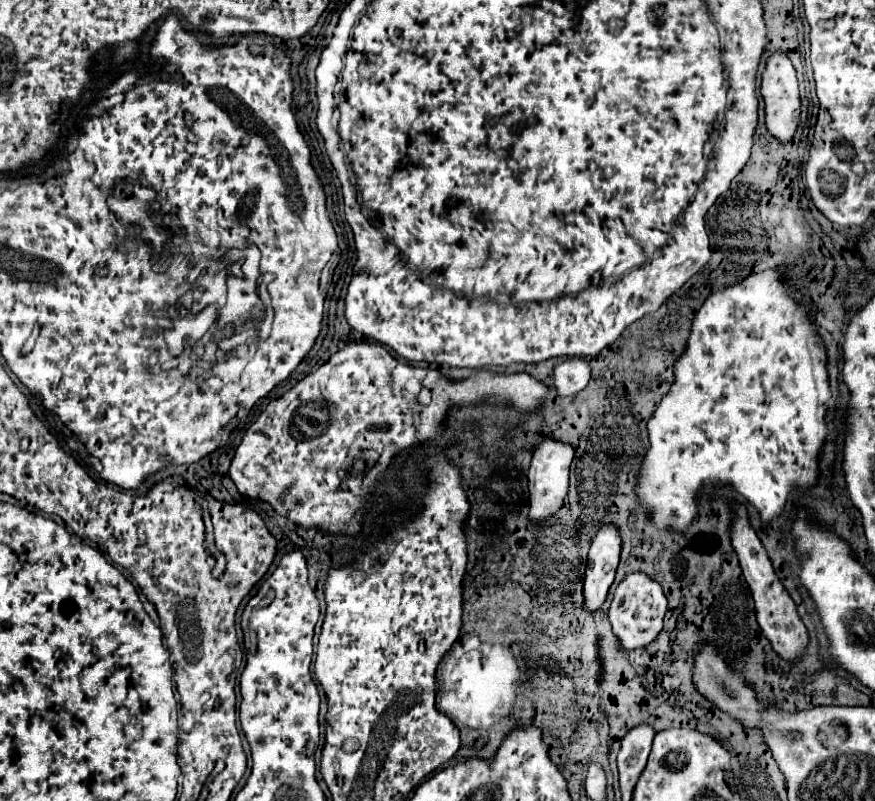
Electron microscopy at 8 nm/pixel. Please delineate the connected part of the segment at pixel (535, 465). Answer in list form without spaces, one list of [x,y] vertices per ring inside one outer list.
[[[547,437],[537,445],[529,469],[529,501],[531,501],[529,519],[531,521],[535,523],[543,521],[561,509],[569,487],[569,471],[571,471],[573,457],[575,457],[575,447],[571,447],[571,443],[563,443],[553,437]]]

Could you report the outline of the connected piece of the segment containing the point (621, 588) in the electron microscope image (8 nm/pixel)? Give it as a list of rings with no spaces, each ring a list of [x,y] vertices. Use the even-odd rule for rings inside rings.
[[[631,571],[615,589],[615,595],[609,607],[609,621],[623,649],[633,651],[649,645],[659,635],[659,631],[663,629],[665,611],[667,611],[667,597],[663,595],[661,585],[643,571]]]

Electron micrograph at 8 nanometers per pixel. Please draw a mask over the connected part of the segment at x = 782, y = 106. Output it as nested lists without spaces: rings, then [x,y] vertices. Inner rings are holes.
[[[783,51],[773,53],[765,63],[765,69],[761,75],[761,95],[765,99],[765,117],[767,117],[769,133],[777,137],[781,143],[787,143],[789,139],[793,139],[795,129],[801,121],[801,101],[799,101],[795,69]]]

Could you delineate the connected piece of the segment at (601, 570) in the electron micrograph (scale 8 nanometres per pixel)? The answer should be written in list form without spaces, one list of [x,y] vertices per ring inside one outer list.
[[[605,523],[597,529],[589,557],[587,557],[587,577],[585,577],[585,609],[595,613],[615,579],[615,569],[621,553],[621,535],[619,529],[611,523]]]

